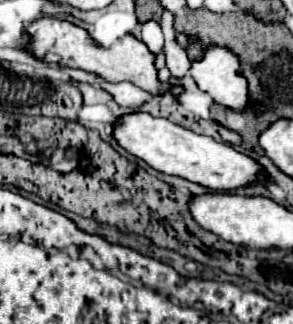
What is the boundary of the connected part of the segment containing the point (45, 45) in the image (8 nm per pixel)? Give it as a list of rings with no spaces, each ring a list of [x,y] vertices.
[[[42,17],[38,21],[34,21],[28,29],[28,33],[32,35],[32,53],[42,57],[44,53],[58,53],[62,57],[62,65],[66,67],[74,67],[74,69],[82,69],[82,71],[92,71],[98,73],[100,77],[104,77],[110,83],[120,83],[120,81],[130,81],[136,87],[154,93],[154,95],[164,95],[168,91],[172,93],[182,93],[180,87],[170,87],[170,85],[162,85],[156,77],[156,67],[154,67],[154,55],[148,51],[148,47],[134,39],[132,35],[126,35],[122,39],[118,39],[112,47],[100,47],[94,45],[94,41],[90,41],[88,33],[68,21],[60,21],[56,17]]]

